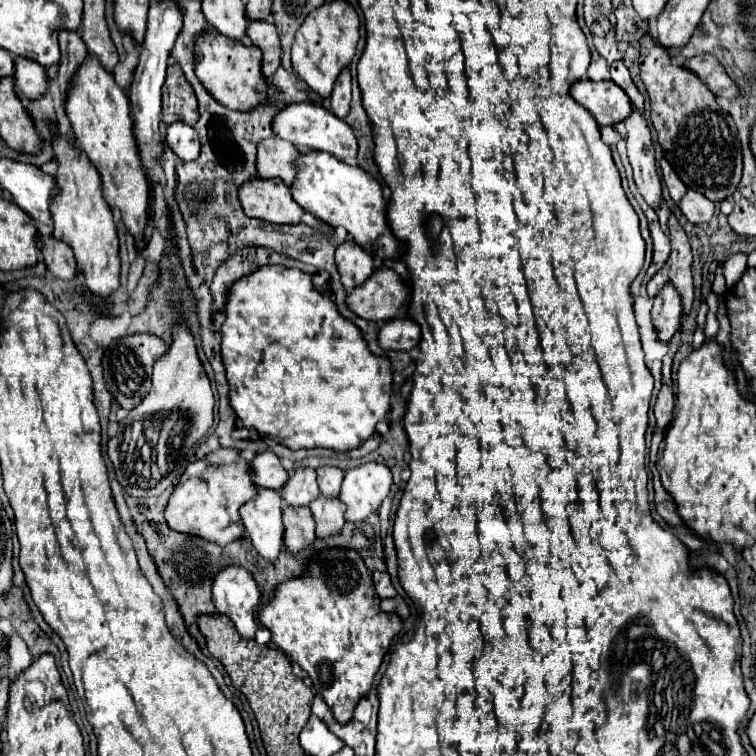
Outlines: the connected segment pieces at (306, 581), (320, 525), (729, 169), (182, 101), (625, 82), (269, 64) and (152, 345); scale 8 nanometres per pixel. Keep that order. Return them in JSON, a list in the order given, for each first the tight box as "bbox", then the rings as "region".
[{"bbox":[259,548,401,724],"region":[[[327,548],[311,558],[309,570],[303,578],[283,582],[277,588],[273,602],[259,610],[259,620],[271,632],[273,644],[309,674],[315,692],[323,696],[335,720],[341,724],[347,724],[353,718],[357,702],[369,694],[373,678],[387,654],[387,644],[391,644],[395,634],[401,630],[401,618],[397,614],[383,612],[379,604],[381,600],[375,594],[371,572],[365,568],[359,552]]]},{"bbox":[311,496,345,538],"region":[[[321,496],[311,502],[311,512],[317,524],[317,538],[327,538],[341,532],[345,524],[345,506],[341,500],[327,500]]]},{"bbox":[639,32,743,202],"region":[[[649,32],[641,38],[639,68],[651,98],[651,120],[657,130],[657,140],[677,176],[691,190],[703,192],[713,202],[733,196],[735,186],[741,180],[743,156],[731,114],[721,110],[715,94],[693,70],[675,66],[671,62],[671,52]]]},{"bbox":[161,64,199,126],"region":[[[171,64],[167,68],[167,78],[163,84],[163,112],[161,118],[165,124],[173,122],[185,122],[189,126],[195,126],[199,120],[197,110],[197,96],[183,72],[177,64]]]},{"bbox":[611,60,643,110],"region":[[[623,60],[611,64],[611,80],[627,92],[627,96],[631,98],[631,102],[633,102],[635,106],[639,106],[639,110],[643,108],[643,96],[641,96],[641,92],[637,90],[637,86],[633,84],[631,74],[629,74],[629,68],[623,64]]]},{"bbox":[247,20,281,78],"region":[[[253,20],[247,28],[247,36],[257,48],[263,50],[263,74],[271,78],[281,66],[281,40],[275,24],[265,20]]]},{"bbox":[103,334,167,410],"region":[[[129,334],[119,340],[113,340],[105,348],[105,356],[103,356],[105,384],[107,390],[111,390],[113,398],[119,402],[119,406],[131,410],[147,396],[147,390],[151,388],[151,368],[155,360],[163,354],[163,350],[167,350],[167,346],[155,334]]]}]

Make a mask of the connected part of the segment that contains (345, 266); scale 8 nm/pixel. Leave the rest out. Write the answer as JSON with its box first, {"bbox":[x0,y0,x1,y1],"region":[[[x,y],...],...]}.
{"bbox":[335,240,375,292],"region":[[[355,240],[343,242],[337,248],[335,260],[341,274],[341,284],[347,292],[361,286],[375,272],[375,260]]]}

